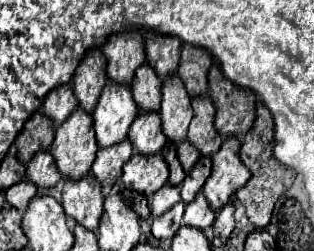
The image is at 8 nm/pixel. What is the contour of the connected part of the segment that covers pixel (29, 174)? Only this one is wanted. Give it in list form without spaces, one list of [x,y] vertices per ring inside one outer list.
[[[48,151],[36,153],[32,157],[32,161],[26,165],[26,179],[40,185],[40,191],[50,189],[60,181],[60,173],[58,173],[54,159]]]

